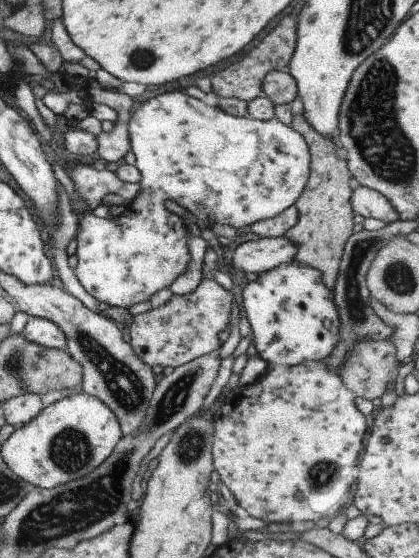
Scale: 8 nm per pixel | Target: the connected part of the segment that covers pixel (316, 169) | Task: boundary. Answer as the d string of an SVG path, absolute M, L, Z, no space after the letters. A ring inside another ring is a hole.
M295 116L291 127L304 140L309 153L309 178L301 197L293 205L297 209L297 224L286 230L280 237L286 238L295 247L292 262L318 270L325 288L332 291L339 272L339 263L346 240L352 234L351 175L344 160L336 158L336 148L332 140L318 135L303 118Z

